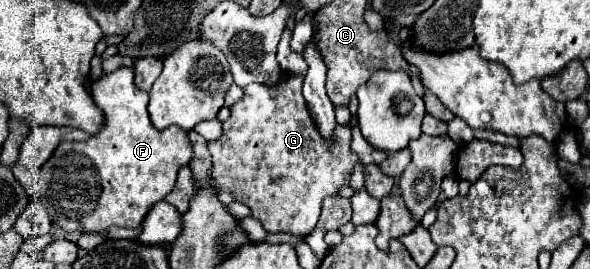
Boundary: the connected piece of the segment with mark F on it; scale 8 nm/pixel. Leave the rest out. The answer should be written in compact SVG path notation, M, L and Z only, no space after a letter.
M118 68L110 74L104 74L90 86L94 102L106 114L106 122L100 134L90 136L84 142L62 142L52 158L42 166L40 184L50 182L50 188L42 188L44 192L52 192L52 204L44 204L50 218L58 216L58 226L74 232L96 232L112 226L138 228L144 220L146 212L168 192L172 192L176 174L182 166L188 166L192 158L192 144L188 134L178 126L168 126L164 130L156 130L148 118L148 92L142 92L134 84L132 68Z

